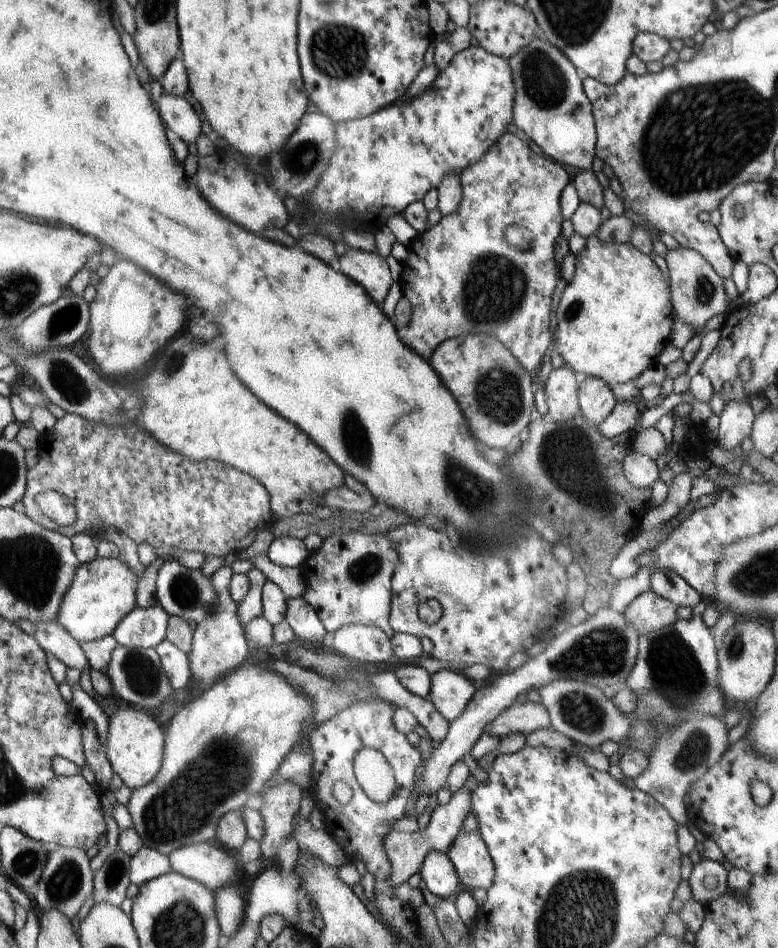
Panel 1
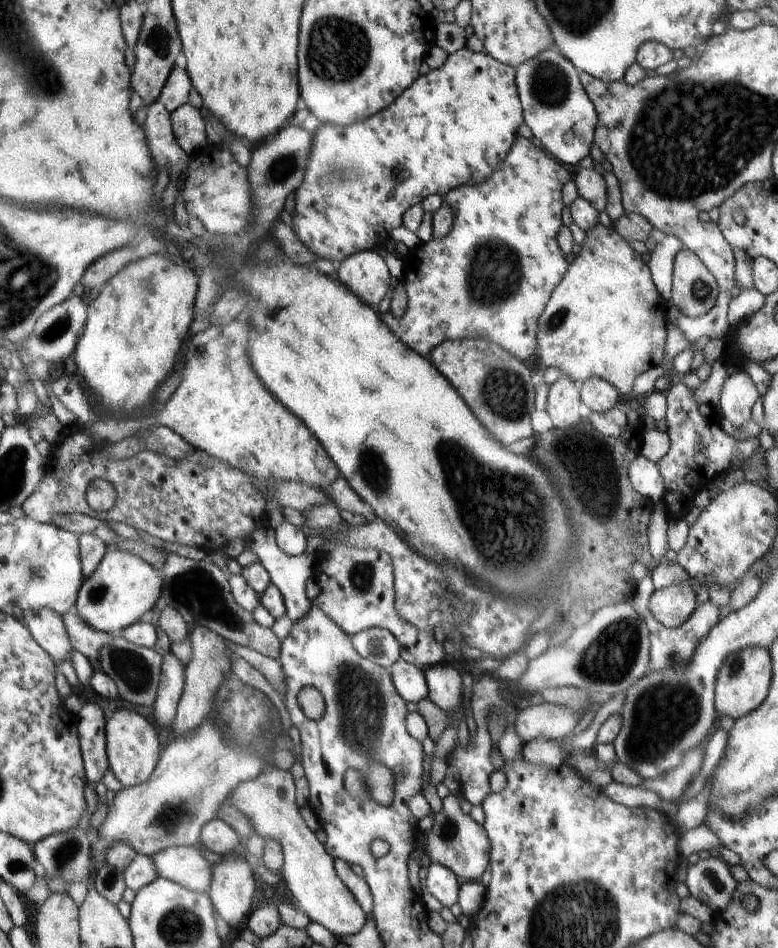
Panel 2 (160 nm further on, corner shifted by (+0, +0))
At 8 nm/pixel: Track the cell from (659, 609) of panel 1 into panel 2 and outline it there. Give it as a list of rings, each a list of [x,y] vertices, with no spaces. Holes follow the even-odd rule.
[[[674,584],[669,588],[656,589],[650,594],[650,614],[654,616],[654,620],[658,620],[660,624],[668,628],[677,628],[682,626],[692,612],[696,610],[696,585],[693,588],[686,586],[686,584]]]

